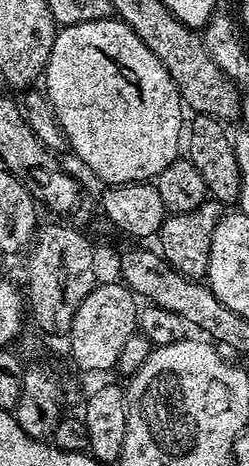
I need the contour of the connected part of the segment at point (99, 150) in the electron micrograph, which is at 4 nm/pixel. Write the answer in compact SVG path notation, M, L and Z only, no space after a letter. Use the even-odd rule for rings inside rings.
M107 18L105 20L93 20L92 22L80 22L79 24L67 24L59 27L58 36L54 39L54 45L52 46L52 54L46 63L45 80L46 99L49 100L54 111L54 117L57 118L58 125L62 128L62 135L66 137L69 151L74 151L103 180L103 185L130 184L133 180L153 181L171 162L179 159L180 145L184 140L184 120L182 124L184 105L182 97L179 96L168 70L156 58L156 54L152 54L152 50L148 50L148 46L144 46L142 39L123 20Z

